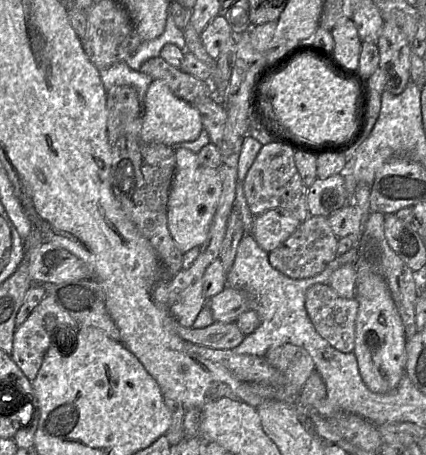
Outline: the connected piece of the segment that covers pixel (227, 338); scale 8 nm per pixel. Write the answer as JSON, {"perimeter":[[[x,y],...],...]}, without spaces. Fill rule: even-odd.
{"perimeter":[[[174,321],[174,328],[183,339],[212,349],[232,350],[246,336],[235,322],[222,323],[215,321],[207,327],[196,329],[194,327],[183,327],[177,321]]]}

